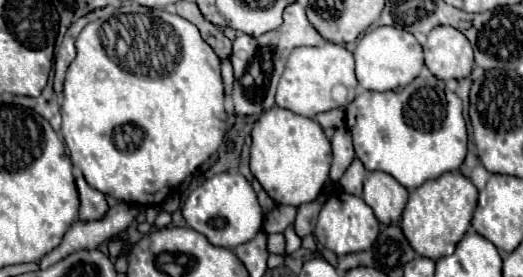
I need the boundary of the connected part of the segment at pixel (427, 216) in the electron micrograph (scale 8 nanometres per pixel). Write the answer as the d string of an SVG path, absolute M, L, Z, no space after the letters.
M449 172L437 180L429 180L423 186L411 190L401 218L401 230L419 256L427 256L431 260L451 256L457 242L463 238L471 224L475 206L477 188L471 184L471 180L465 178L461 172Z

